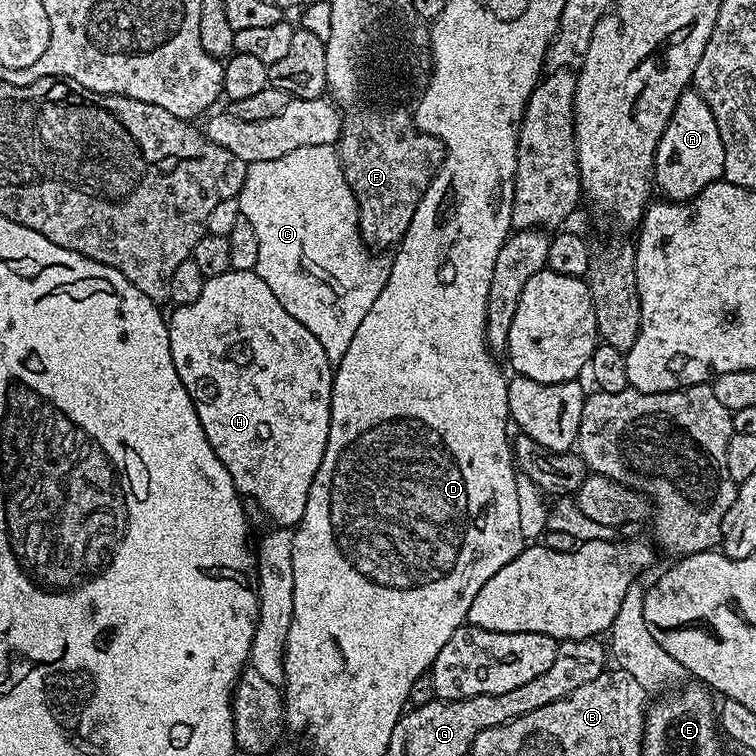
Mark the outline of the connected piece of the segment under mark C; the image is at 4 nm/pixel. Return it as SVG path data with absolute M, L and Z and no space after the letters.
M328 144L302 146L302 150L294 150L283 158L254 162L248 165L246 182L242 182L238 199L242 219L250 222L250 226L254 226L254 234L258 234L255 272L266 286L270 286L282 307L298 318L302 326L310 328L314 338L322 342L326 358L333 364L337 363L342 354L346 354L346 346L350 346L350 338L354 338L358 326L362 326L366 310L370 310L378 294L382 294L390 267L387 255L380 254L376 264L368 264L372 260L370 253L364 252L360 256L360 247L366 244L360 234L360 208L340 165L339 151Z

